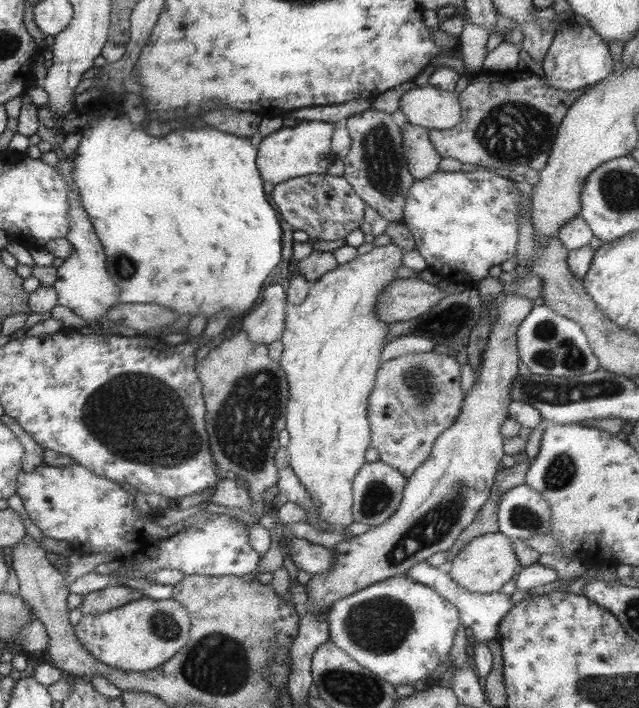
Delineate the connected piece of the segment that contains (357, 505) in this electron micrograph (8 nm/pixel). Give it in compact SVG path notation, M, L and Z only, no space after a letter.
M381 460L367 462L355 475L353 480L353 520L370 527L385 523L387 518L397 510L406 483L405 476L401 476L395 468L383 464Z

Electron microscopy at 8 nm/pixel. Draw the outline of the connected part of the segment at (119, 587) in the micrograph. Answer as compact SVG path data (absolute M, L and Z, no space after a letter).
M115 584L103 590L97 592L92 590L89 594L85 594L80 606L84 615L101 614L133 600L139 600L141 597L143 593L139 589L133 590L124 584Z

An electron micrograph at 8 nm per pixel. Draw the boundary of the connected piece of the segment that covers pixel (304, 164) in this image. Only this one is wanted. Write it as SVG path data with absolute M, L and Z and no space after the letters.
M319 120L301 121L290 128L282 128L260 138L257 148L257 171L263 181L272 185L284 180L306 176L307 174L325 173L325 169L335 160L334 154L329 150L330 138L335 128L331 122Z

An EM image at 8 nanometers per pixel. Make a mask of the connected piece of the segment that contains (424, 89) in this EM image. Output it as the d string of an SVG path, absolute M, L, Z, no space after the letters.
M429 84L414 85L399 99L399 112L407 123L423 128L447 130L462 118L456 91L443 91Z

